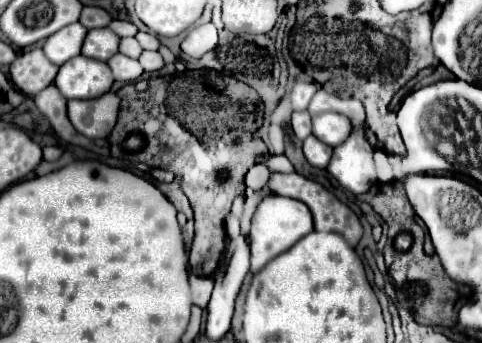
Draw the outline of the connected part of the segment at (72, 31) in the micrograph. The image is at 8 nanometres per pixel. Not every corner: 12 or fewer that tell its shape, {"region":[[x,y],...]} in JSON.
{"region":[[80,23],[56,31],[42,49],[54,65],[80,55],[88,29]]}

